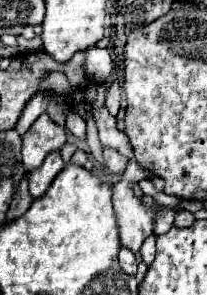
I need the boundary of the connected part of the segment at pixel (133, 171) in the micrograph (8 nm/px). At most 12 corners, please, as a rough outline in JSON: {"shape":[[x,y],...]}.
{"shape":[[132,157],[113,185],[121,245],[139,251],[153,213],[133,193],[150,175]]}

